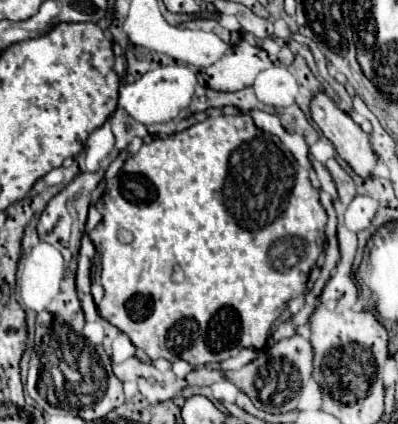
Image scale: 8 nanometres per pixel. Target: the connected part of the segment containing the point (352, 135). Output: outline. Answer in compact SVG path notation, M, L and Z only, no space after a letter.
M318 90L310 102L310 112L312 112L312 120L318 124L318 128L324 132L324 136L334 144L336 152L340 158L344 158L354 170L358 176L370 176L374 172L374 166L376 166L376 154L370 146L370 140L368 140L368 134L352 120L350 114L346 114L344 110L338 108L338 104L334 102L334 98L324 92L324 90Z

